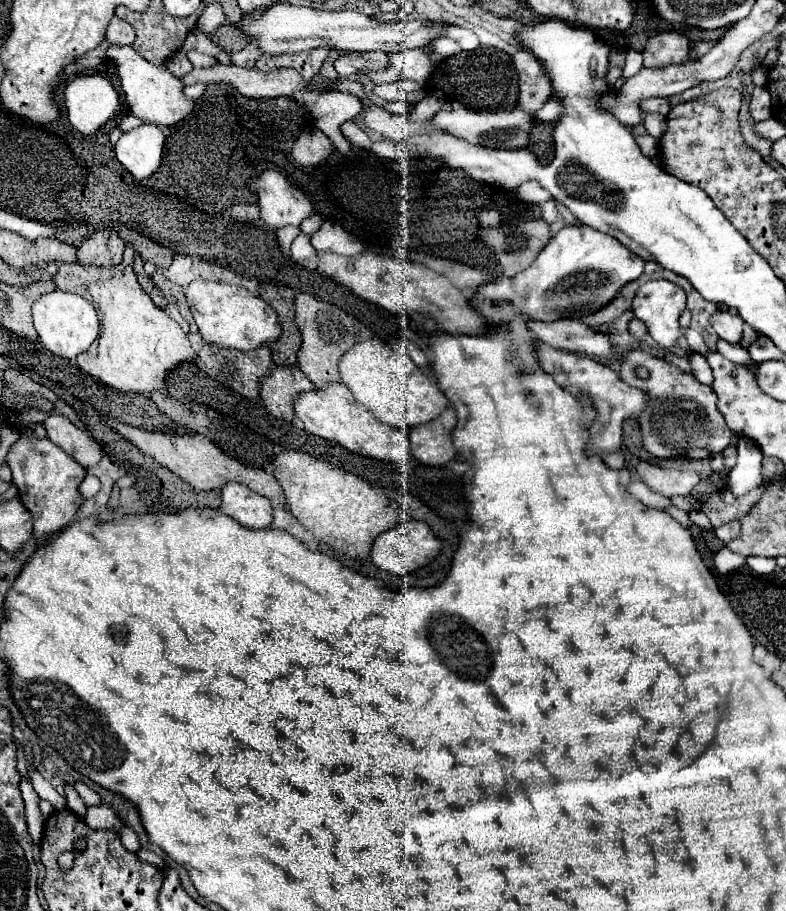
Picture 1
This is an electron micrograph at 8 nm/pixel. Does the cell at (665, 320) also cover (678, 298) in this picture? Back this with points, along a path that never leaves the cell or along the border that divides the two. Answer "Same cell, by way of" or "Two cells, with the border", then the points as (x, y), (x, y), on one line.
Same cell, by way of (670, 309)

